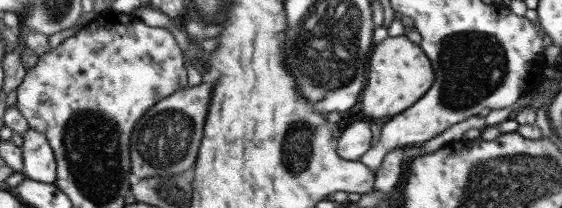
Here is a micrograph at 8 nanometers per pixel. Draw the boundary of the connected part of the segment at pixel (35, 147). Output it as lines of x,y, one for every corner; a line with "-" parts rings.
30,127
28,133
23,137
21,149
24,151
24,175
27,178
42,183
56,183
57,156
46,135

